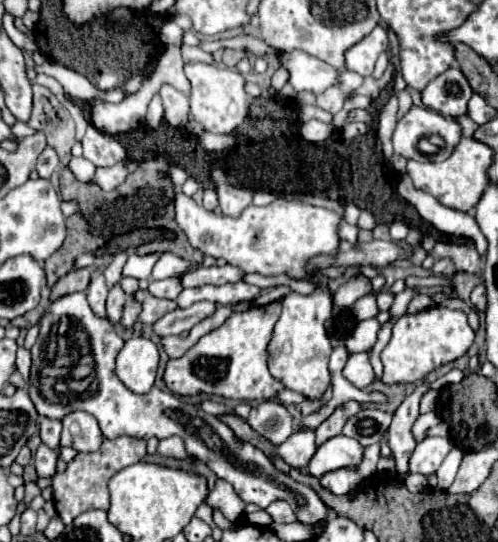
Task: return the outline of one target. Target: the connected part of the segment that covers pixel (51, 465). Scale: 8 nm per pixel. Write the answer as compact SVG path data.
M41 445L35 453L35 469L37 469L37 475L39 477L53 477L57 473L57 457L55 457L55 451L49 449L47 445Z

